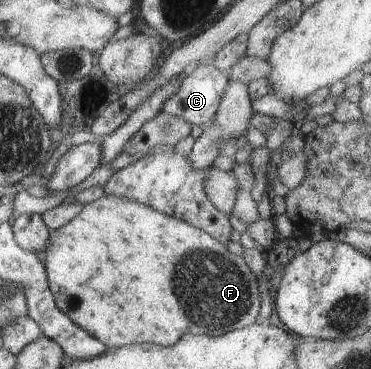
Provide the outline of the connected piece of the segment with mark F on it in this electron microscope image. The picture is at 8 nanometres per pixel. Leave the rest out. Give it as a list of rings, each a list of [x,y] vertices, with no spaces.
[[[103,196],[85,204],[83,210],[62,227],[51,231],[45,249],[44,266],[48,273],[48,286],[53,294],[56,306],[73,323],[96,337],[109,348],[122,348],[133,344],[157,344],[160,346],[175,345],[185,334],[200,336],[220,336],[233,330],[250,327],[256,324],[261,308],[261,295],[258,288],[259,278],[251,272],[245,260],[227,250],[227,246],[213,239],[206,231],[197,229],[176,217],[162,214],[149,206],[115,196]]]

